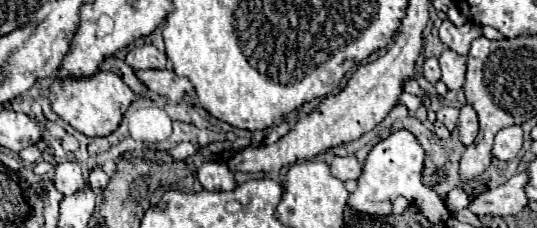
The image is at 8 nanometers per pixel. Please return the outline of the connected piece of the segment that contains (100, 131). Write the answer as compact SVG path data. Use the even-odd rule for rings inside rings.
M98 72L84 80L54 80L52 82L52 110L84 136L112 134L136 94L114 72Z

